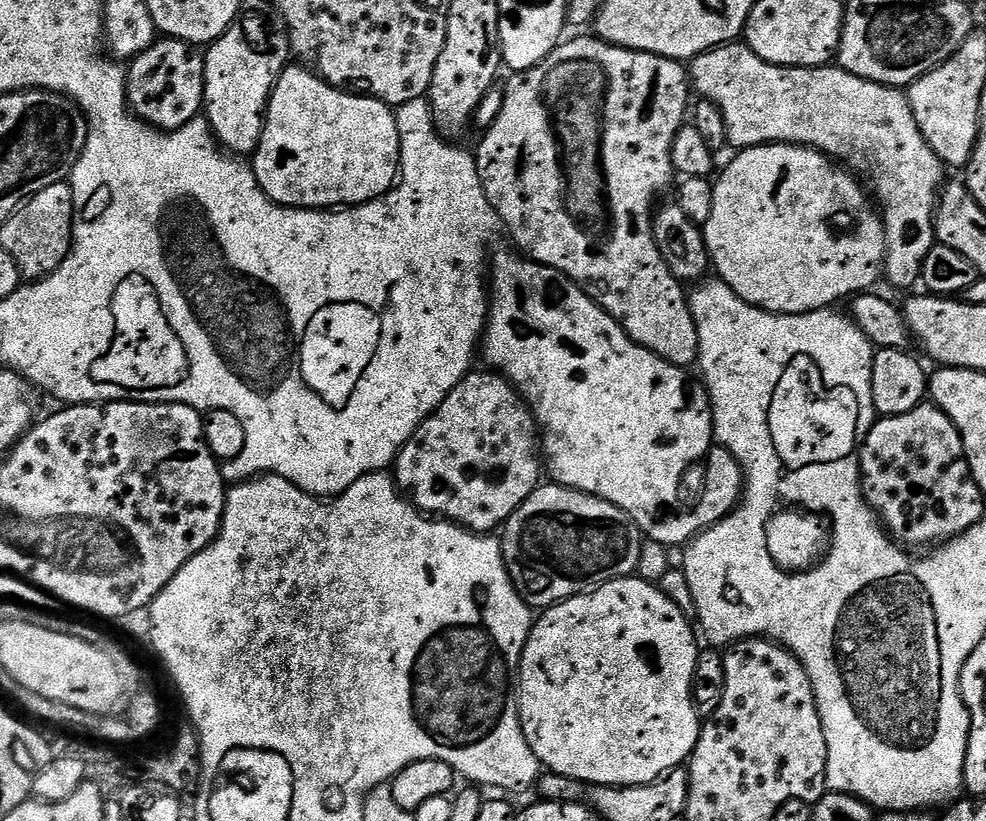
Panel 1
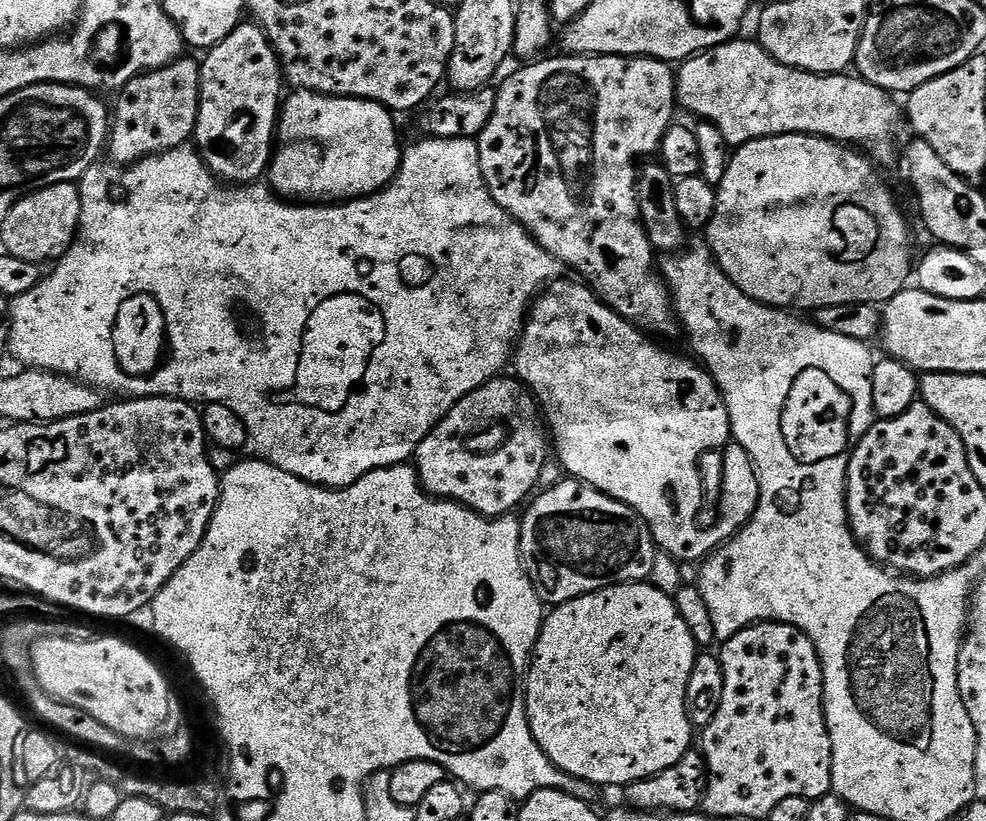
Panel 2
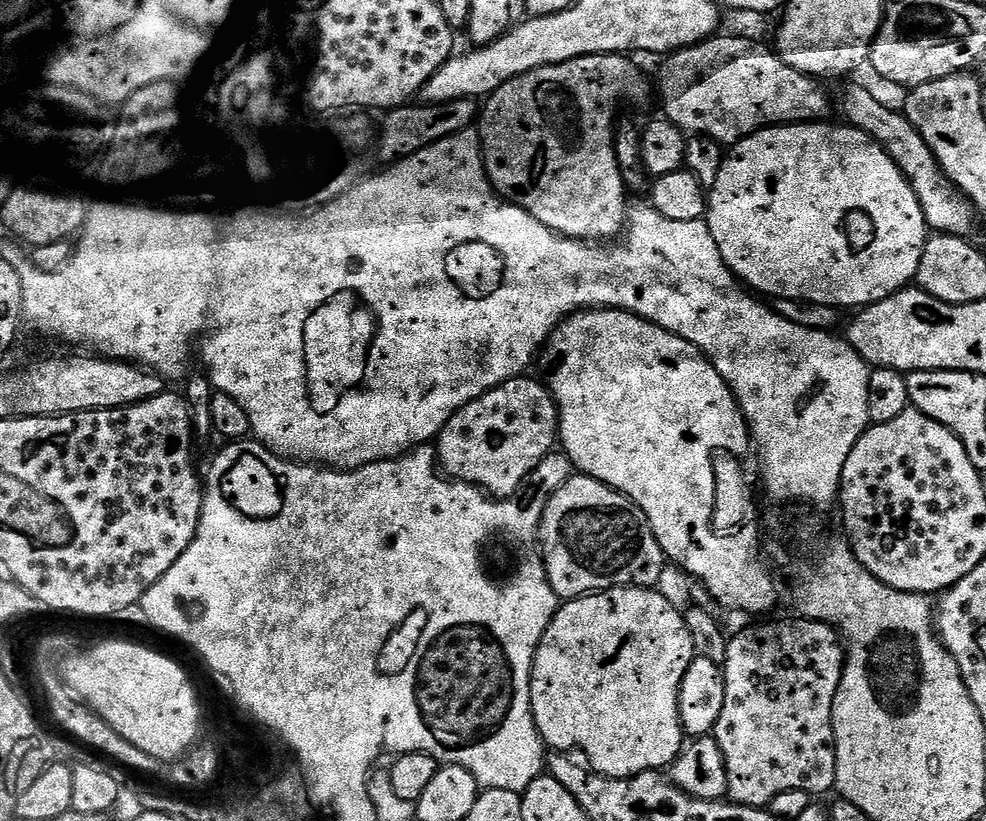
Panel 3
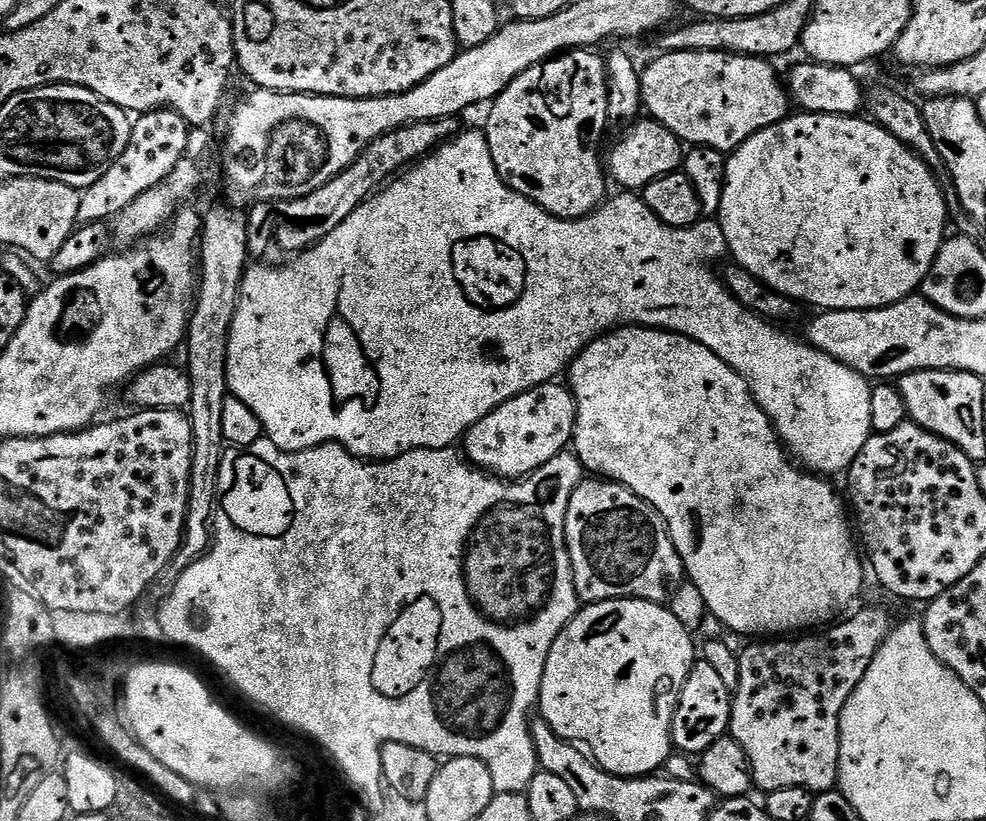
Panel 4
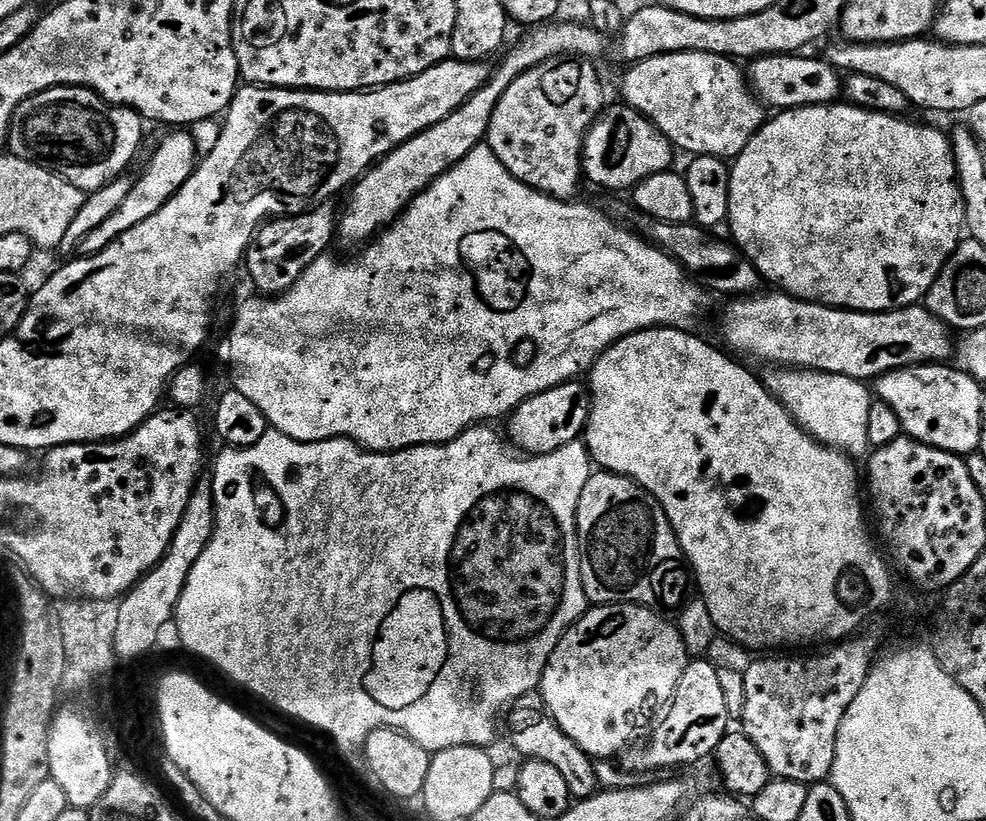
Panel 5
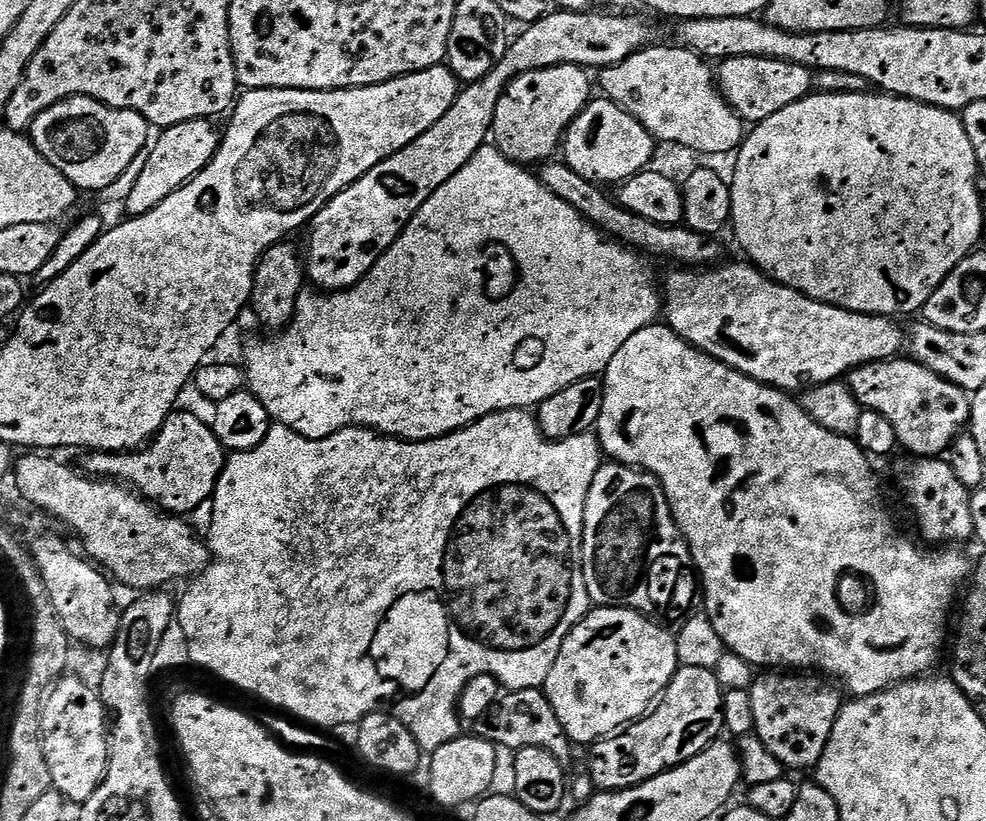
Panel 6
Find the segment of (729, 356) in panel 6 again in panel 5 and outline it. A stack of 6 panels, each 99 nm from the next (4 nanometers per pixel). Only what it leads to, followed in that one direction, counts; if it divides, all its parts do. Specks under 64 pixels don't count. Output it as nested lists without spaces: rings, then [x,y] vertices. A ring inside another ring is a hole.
[[[772,290],[769,296],[764,295],[753,294],[747,298],[736,298],[725,303],[728,305],[720,316],[720,332],[733,353],[745,352],[756,360],[765,360],[766,363],[772,364],[768,366],[810,368],[814,372],[842,374],[855,380],[872,382],[899,368],[948,362],[954,356],[953,333],[948,325],[943,324],[924,306],[899,308],[893,312],[850,312],[847,308],[829,308],[826,304],[812,304],[808,300],[798,300],[779,290]]]

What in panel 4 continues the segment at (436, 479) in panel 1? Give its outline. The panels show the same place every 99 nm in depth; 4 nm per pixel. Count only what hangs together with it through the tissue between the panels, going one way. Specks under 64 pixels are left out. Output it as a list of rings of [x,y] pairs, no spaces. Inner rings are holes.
[[[553,382],[534,386],[486,414],[486,418],[478,421],[462,437],[462,452],[468,463],[515,482],[546,466],[550,458],[565,451],[571,445],[576,425],[576,399],[572,396],[571,387],[561,384]]]

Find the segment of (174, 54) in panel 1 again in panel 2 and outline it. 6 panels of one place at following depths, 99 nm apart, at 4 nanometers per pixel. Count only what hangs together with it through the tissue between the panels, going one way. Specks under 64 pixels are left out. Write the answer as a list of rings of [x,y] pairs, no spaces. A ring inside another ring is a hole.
[[[181,58],[151,72],[135,76],[126,87],[119,89],[120,101],[114,104],[114,119],[110,124],[110,156],[117,165],[131,166],[147,156],[159,156],[175,148],[185,147],[195,137],[198,110],[200,109],[201,61]]]

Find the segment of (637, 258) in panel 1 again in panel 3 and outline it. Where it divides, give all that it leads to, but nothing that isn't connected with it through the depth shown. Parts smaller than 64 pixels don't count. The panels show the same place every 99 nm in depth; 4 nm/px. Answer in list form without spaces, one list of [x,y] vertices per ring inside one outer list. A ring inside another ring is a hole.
[[[601,54],[598,56],[579,56],[577,60],[567,60],[561,64],[551,64],[545,68],[536,68],[533,72],[527,72],[525,76],[515,76],[507,80],[504,85],[487,97],[485,106],[482,108],[482,155],[484,158],[484,170],[488,174],[488,180],[492,187],[504,197],[509,204],[516,204],[526,214],[538,218],[542,226],[546,226],[559,236],[568,236],[572,240],[586,240],[589,242],[608,242],[619,237],[625,231],[626,221],[630,211],[628,204],[629,193],[624,183],[624,172],[621,171],[619,160],[616,157],[614,139],[614,119],[612,111],[616,108],[619,100],[633,100],[640,104],[648,96],[648,80],[631,64],[629,57],[624,54]]]

